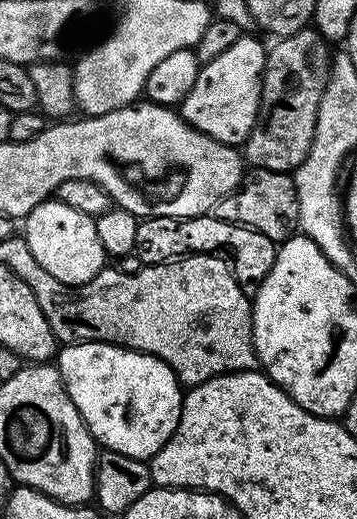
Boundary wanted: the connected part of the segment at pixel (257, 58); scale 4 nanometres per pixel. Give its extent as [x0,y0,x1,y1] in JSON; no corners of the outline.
[177,34,267,142]

